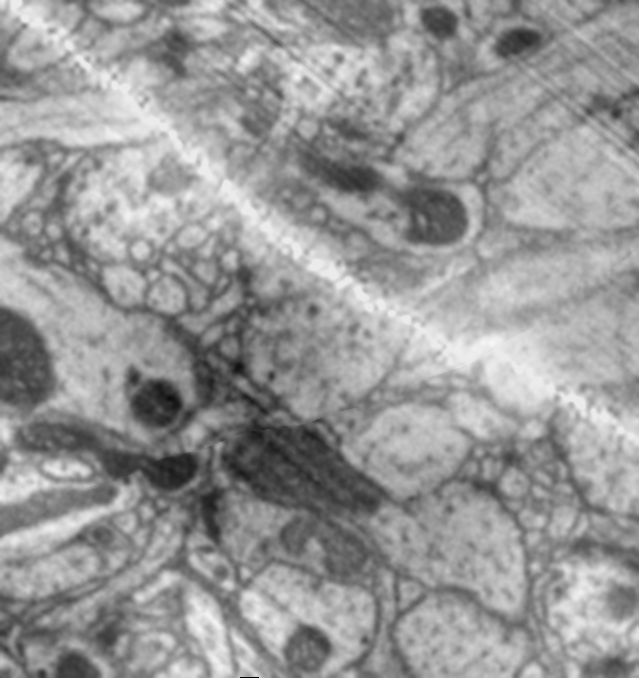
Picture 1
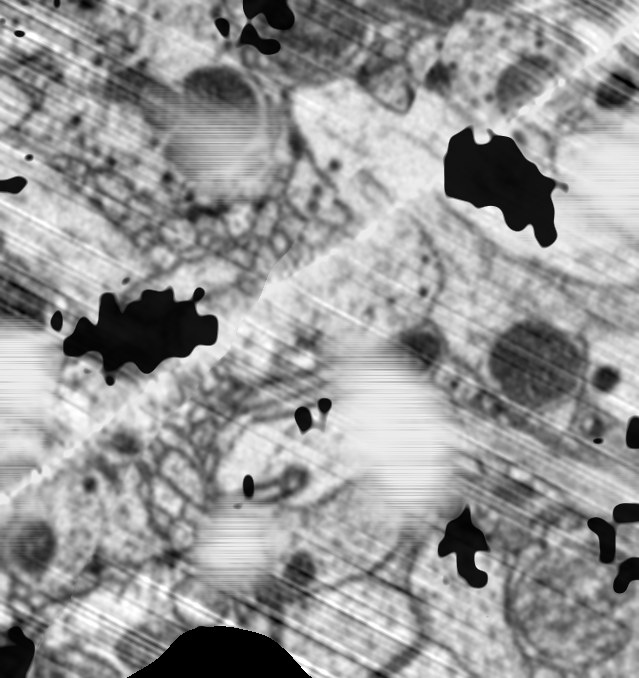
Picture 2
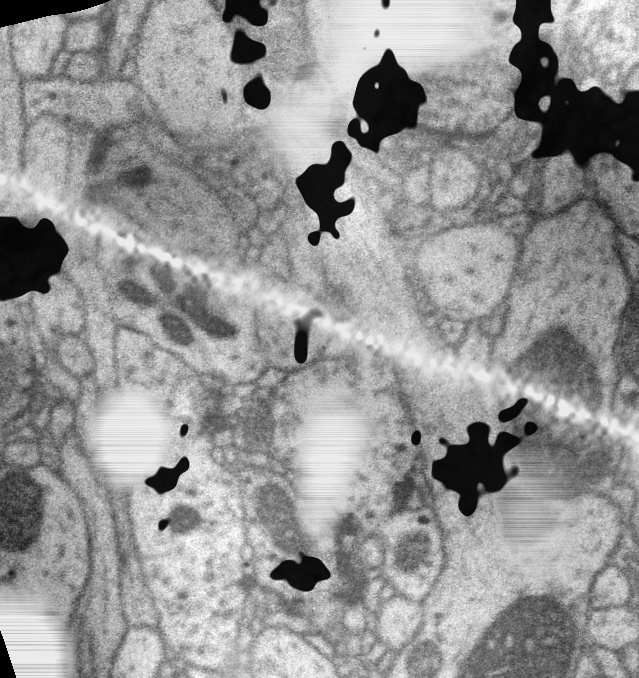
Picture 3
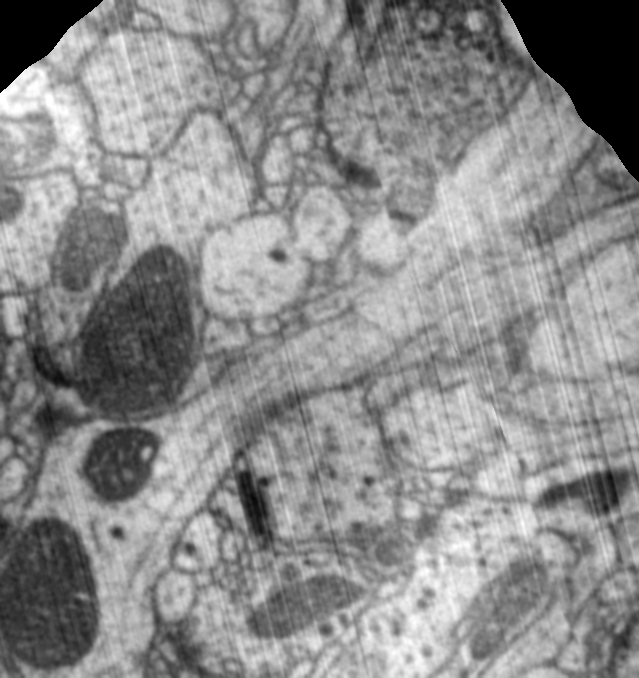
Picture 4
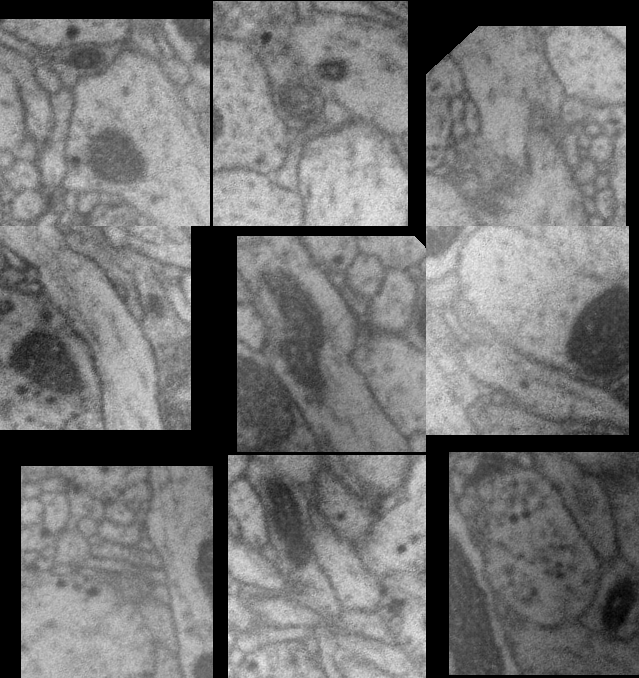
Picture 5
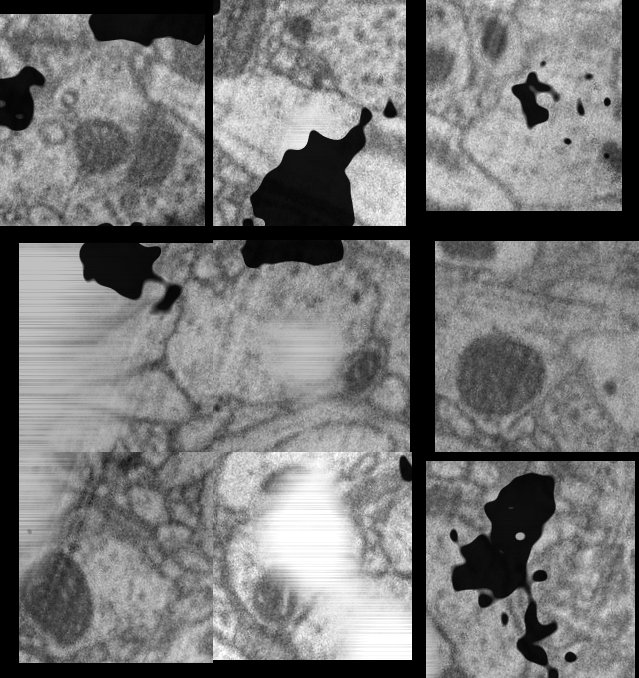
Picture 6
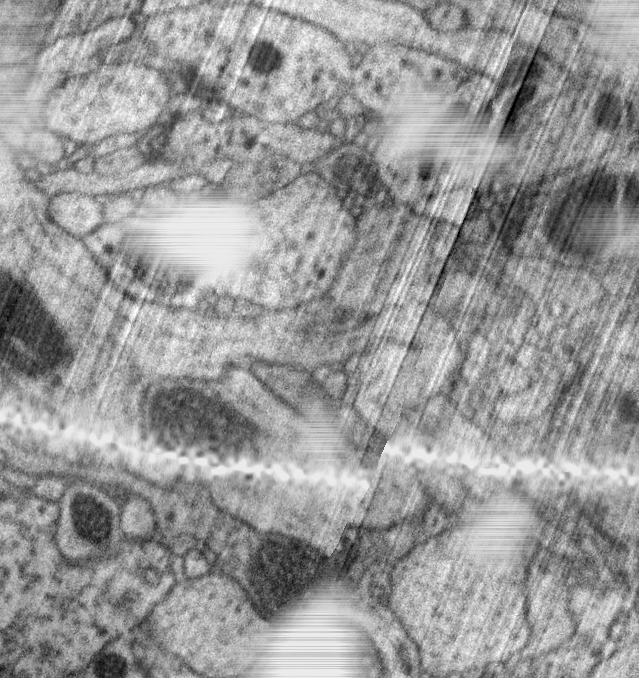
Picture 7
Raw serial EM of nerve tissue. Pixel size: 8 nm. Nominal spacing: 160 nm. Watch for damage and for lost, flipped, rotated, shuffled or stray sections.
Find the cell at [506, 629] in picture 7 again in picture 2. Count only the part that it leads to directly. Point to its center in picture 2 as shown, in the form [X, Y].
[341, 639]

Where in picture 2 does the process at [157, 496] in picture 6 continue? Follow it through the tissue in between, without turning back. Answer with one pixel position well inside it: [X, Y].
[178, 471]

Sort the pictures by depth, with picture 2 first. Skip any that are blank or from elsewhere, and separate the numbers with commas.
2, 6, 5, 1, 4, 3, 7

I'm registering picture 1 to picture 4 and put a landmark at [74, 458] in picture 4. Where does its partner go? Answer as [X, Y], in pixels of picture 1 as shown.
[136, 436]

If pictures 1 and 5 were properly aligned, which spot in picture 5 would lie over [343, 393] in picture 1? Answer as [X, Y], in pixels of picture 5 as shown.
[29, 28]

